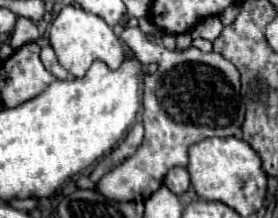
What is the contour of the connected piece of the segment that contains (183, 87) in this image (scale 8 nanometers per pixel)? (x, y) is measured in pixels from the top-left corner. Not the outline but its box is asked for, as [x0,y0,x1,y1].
[96,28,244,202]

